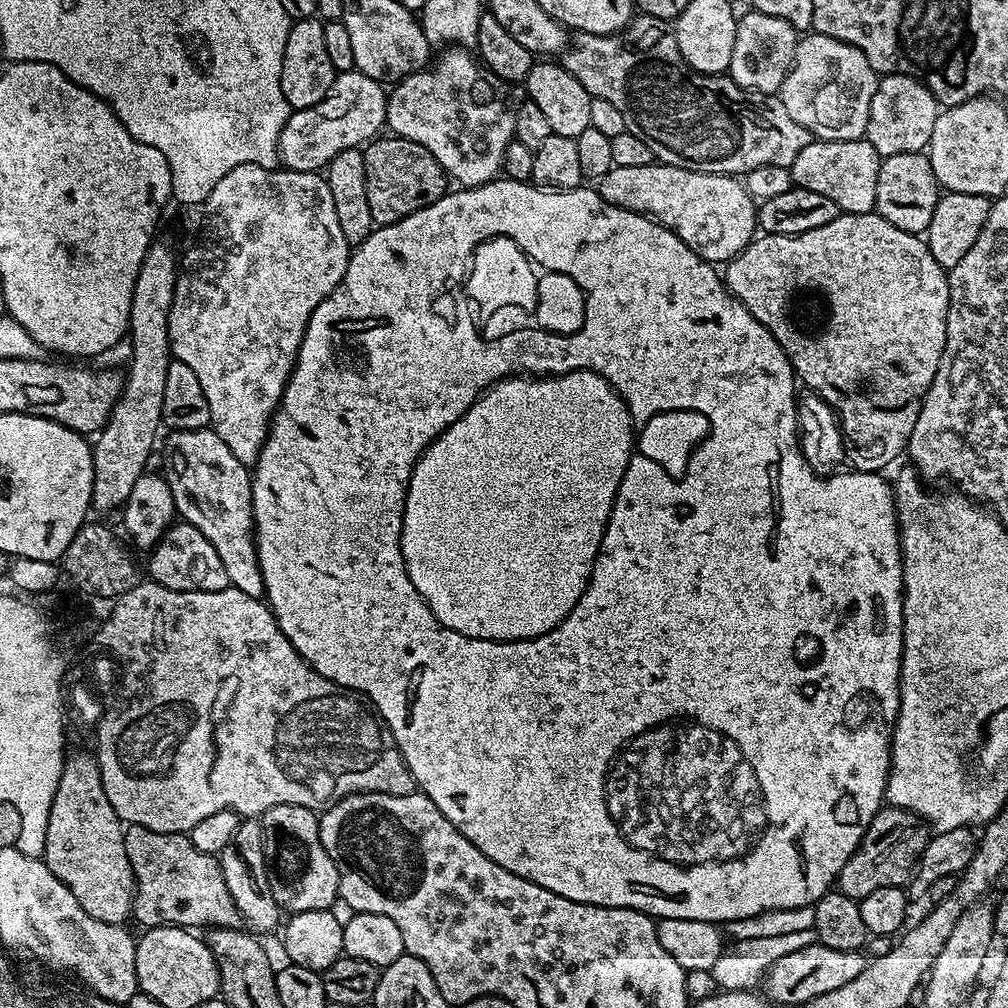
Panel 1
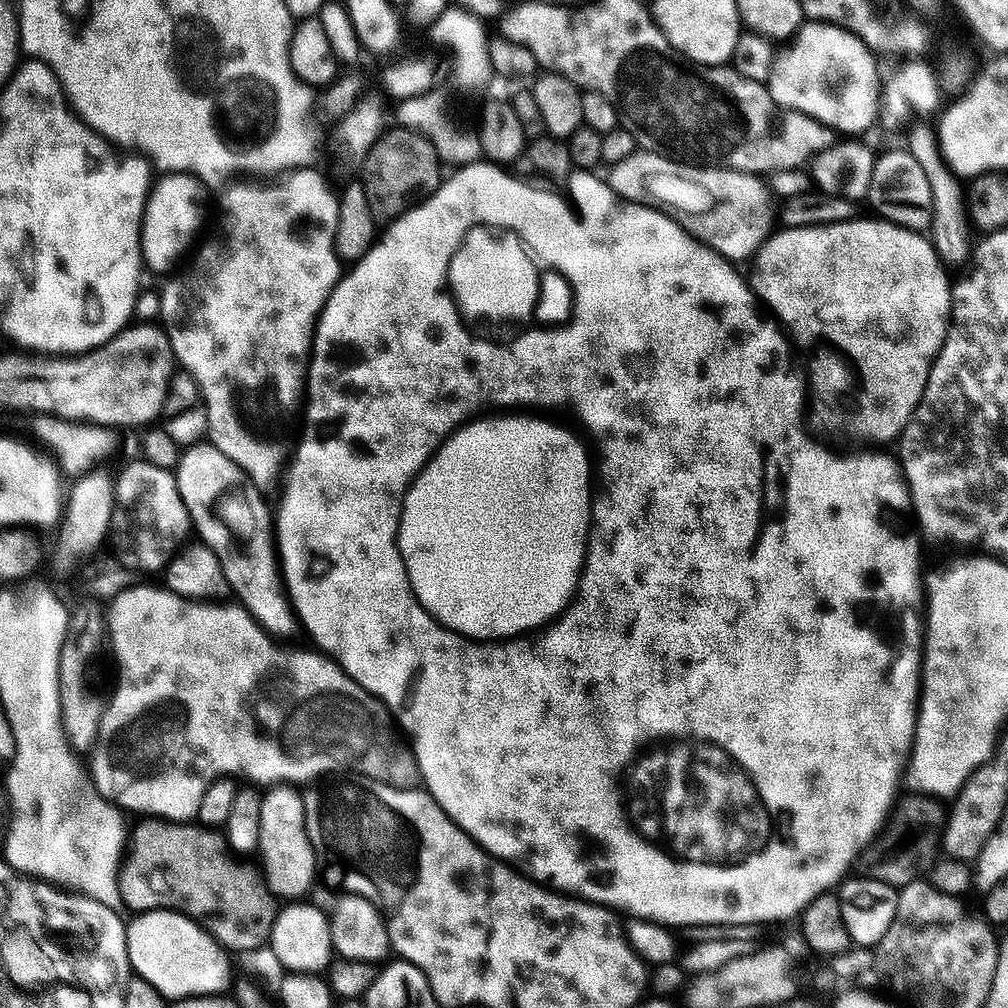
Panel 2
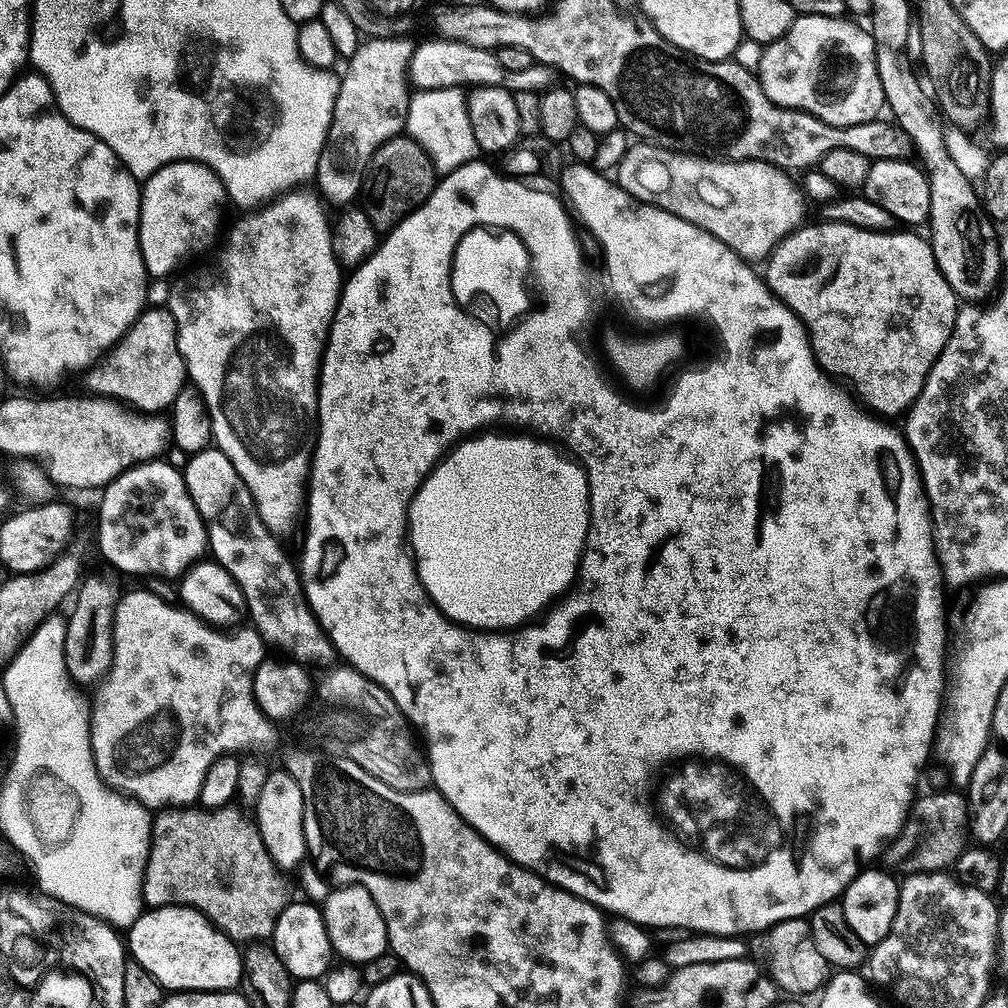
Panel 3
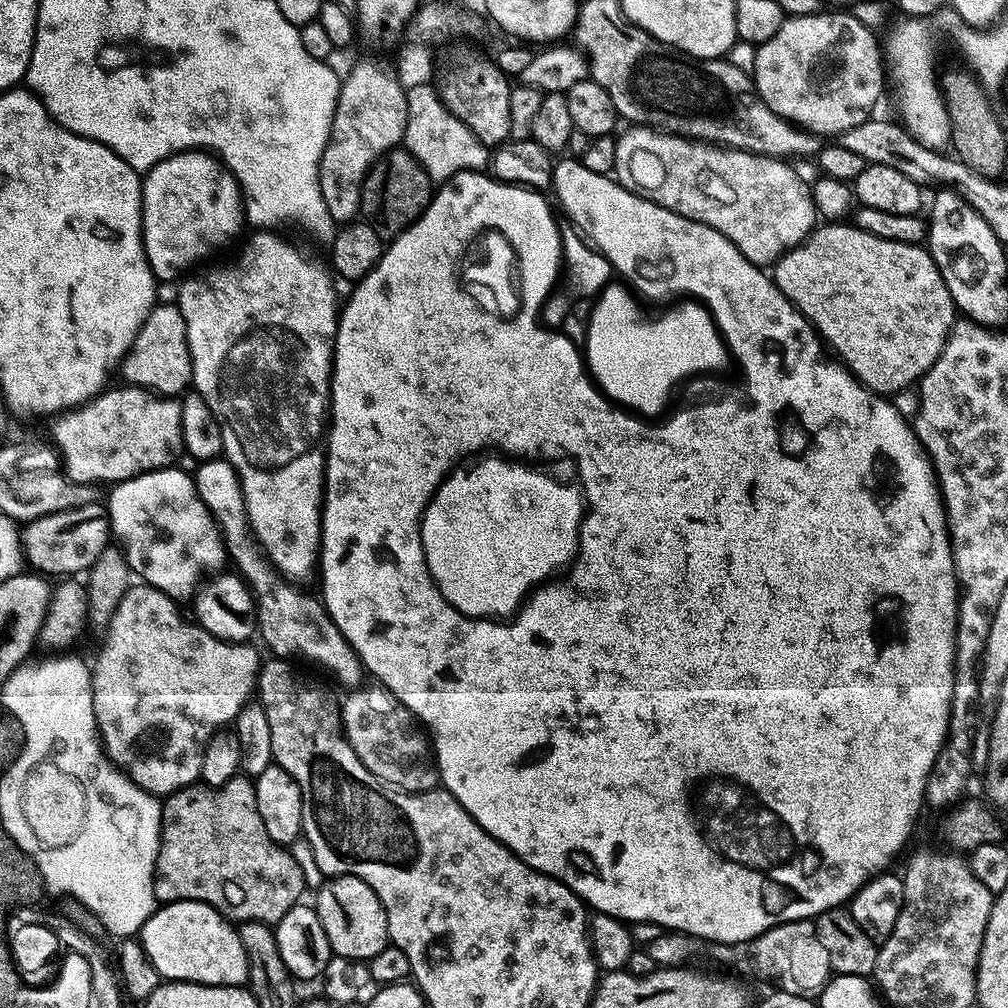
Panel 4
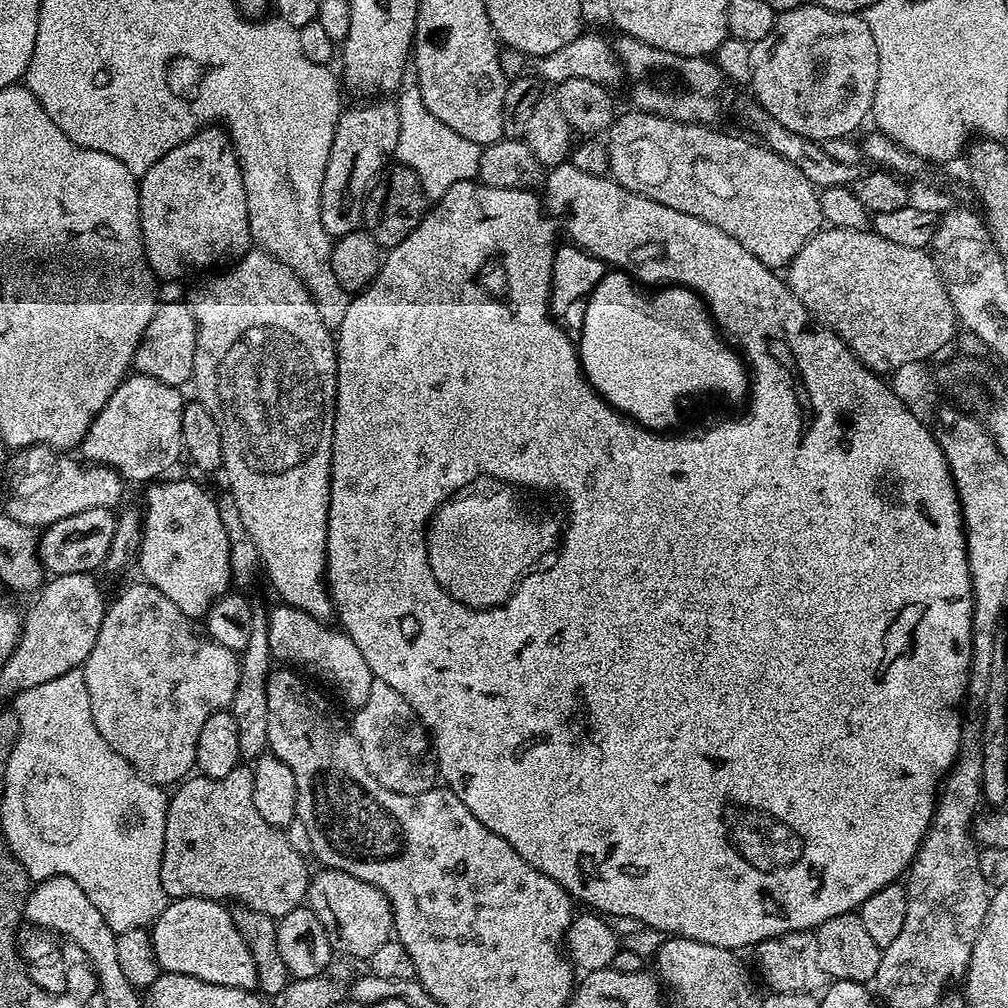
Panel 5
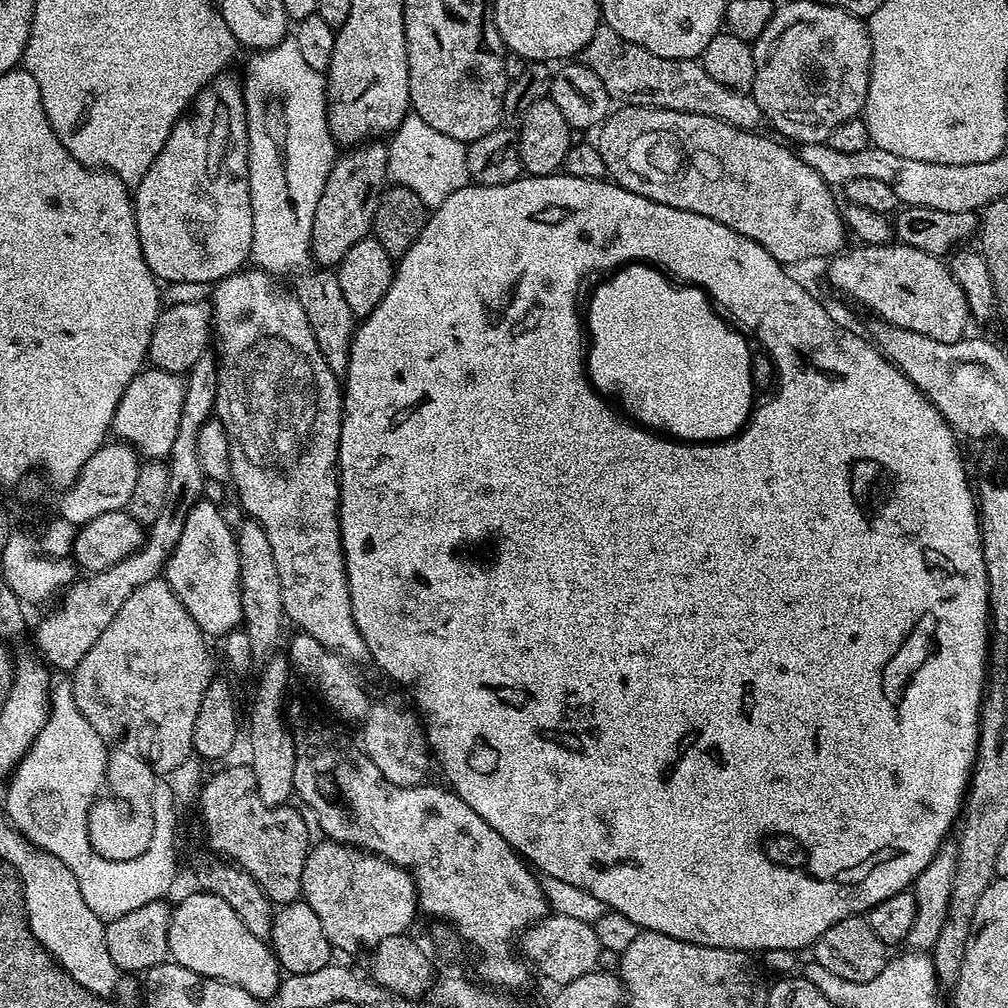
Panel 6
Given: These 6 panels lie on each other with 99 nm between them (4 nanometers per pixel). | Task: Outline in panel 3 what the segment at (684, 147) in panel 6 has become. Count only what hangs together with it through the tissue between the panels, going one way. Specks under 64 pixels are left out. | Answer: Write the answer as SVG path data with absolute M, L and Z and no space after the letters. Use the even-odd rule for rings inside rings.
M636 142L622 158L614 179L635 200L666 210L694 226L709 232L718 242L736 252L746 262L763 261L772 255L772 249L788 235L801 227L806 197L799 187L788 182L789 173L764 160L709 160L682 152L671 152L654 144Z

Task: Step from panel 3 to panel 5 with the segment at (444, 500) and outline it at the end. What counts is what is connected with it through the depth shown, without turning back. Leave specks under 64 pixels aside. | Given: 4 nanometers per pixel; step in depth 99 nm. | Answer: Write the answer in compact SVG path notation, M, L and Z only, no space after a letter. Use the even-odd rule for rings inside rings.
M496 486L493 492L471 492L457 494L437 508L428 530L428 561L434 578L458 602L471 608L498 608L509 600L517 584L541 563L539 560L547 552L557 551L562 539L562 520L552 512L535 512L520 501L519 491L508 486Z

